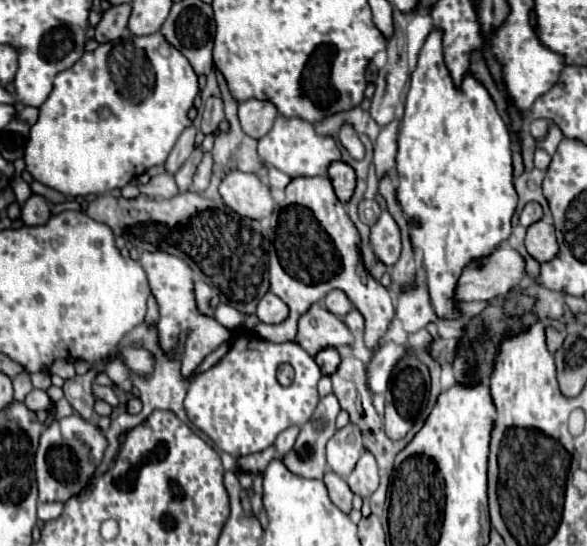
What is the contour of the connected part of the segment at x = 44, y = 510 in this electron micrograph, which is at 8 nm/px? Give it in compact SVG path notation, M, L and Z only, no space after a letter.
M47 502L47 504L39 504L37 506L37 516L41 520L45 520L45 522L57 518L61 512L63 512L63 504L61 502Z

